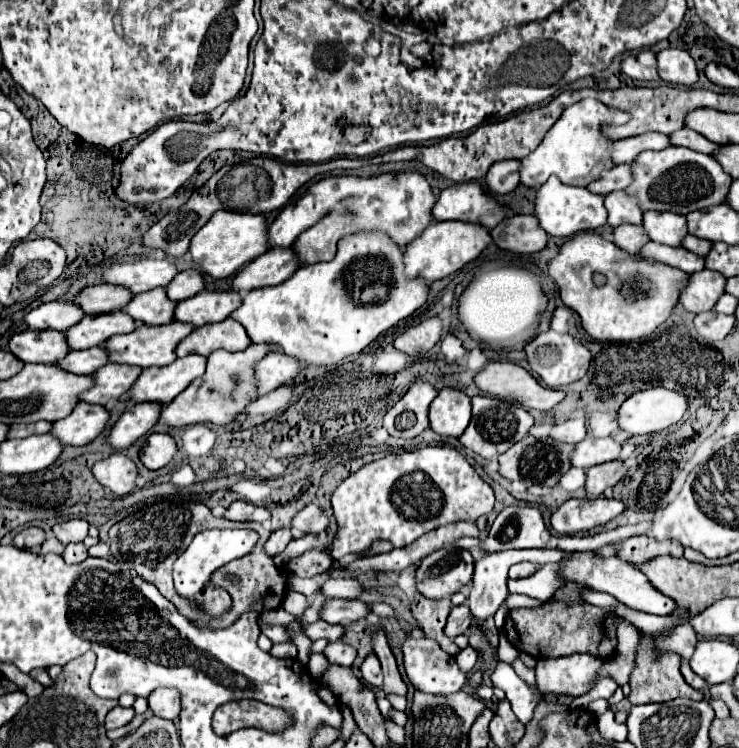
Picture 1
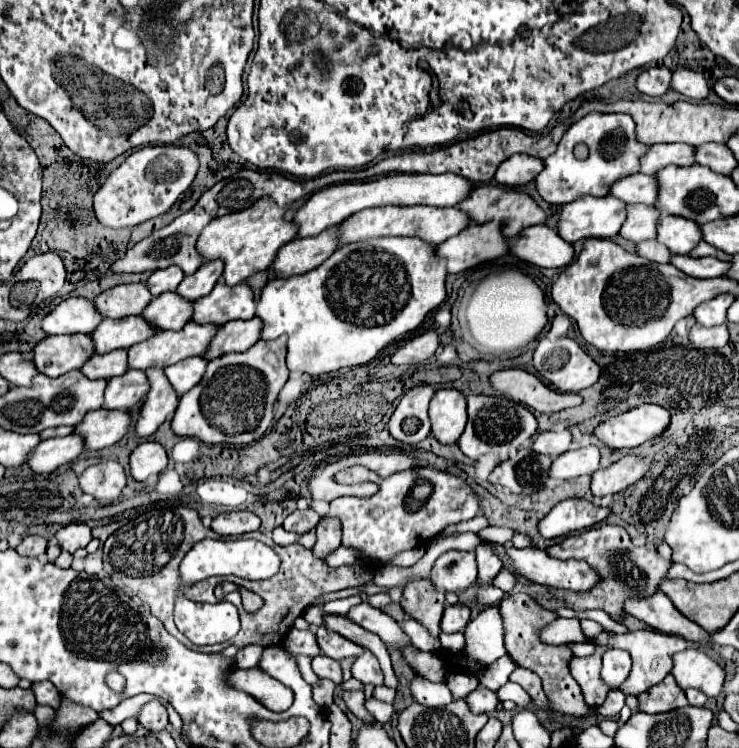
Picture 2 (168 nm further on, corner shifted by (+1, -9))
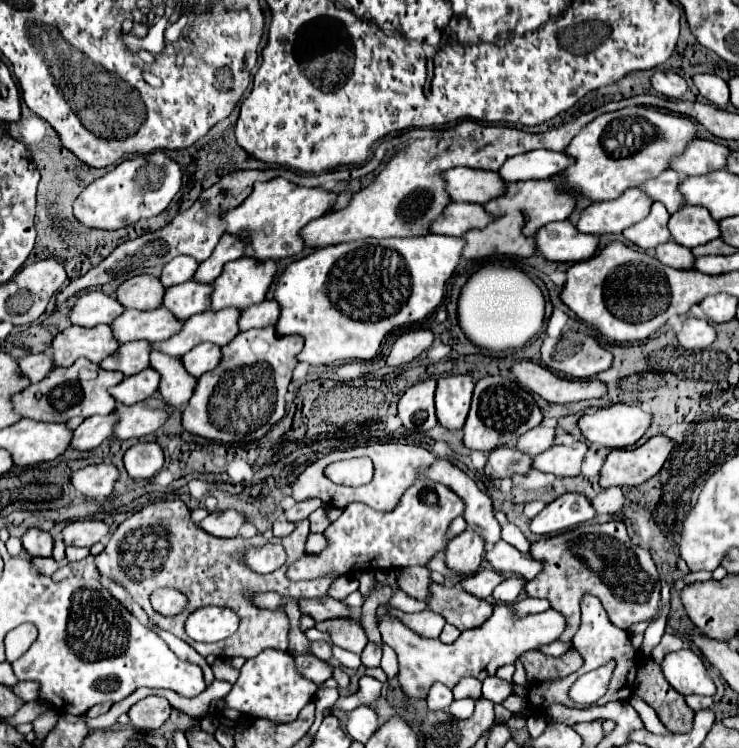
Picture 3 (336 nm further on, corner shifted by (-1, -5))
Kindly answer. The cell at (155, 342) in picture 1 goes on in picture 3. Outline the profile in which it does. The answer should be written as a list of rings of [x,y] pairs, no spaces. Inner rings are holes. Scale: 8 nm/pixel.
[[[208,309],[204,313],[192,315],[190,319],[186,319],[184,329],[178,335],[162,343],[154,343],[152,349],[160,349],[174,357],[182,357],[184,353],[206,341],[224,347],[240,331],[238,329],[240,313],[242,313],[240,309],[222,309],[218,313],[212,313],[212,309]]]

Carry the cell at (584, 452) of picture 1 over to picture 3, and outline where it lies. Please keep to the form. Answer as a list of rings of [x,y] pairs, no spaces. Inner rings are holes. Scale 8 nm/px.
[[[582,441],[572,445],[550,447],[534,457],[534,469],[544,473],[554,473],[560,477],[574,477],[580,473],[580,465],[584,461],[586,451],[588,447]]]

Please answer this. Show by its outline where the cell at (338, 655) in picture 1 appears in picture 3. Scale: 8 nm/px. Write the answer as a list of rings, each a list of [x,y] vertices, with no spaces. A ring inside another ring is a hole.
[[[300,655],[294,659],[298,673],[302,673],[302,677],[306,677],[308,681],[314,681],[316,685],[324,683],[326,679],[332,677],[332,669],[330,663],[318,659],[318,657],[310,657],[310,655]]]

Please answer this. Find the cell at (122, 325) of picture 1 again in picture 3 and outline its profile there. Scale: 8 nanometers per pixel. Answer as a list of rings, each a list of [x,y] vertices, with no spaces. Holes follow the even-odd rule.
[[[158,307],[152,311],[124,311],[114,323],[112,331],[120,343],[146,339],[150,343],[166,341],[174,333],[182,329],[184,321],[176,321],[176,317],[166,309]]]

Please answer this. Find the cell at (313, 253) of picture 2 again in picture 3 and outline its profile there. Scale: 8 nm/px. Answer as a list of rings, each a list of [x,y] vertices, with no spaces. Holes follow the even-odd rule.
[[[416,139],[406,149],[392,155],[386,167],[376,175],[376,179],[354,193],[346,209],[338,213],[326,213],[310,221],[302,229],[302,239],[306,245],[320,249],[344,241],[360,241],[368,237],[422,237],[430,233],[430,225],[444,213],[450,203],[446,193],[446,181],[440,177],[440,171],[432,167],[430,155],[440,149],[440,143],[434,139]]]

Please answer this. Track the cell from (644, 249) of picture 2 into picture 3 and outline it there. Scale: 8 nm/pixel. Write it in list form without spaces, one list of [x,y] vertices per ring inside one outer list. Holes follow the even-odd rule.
[[[668,241],[656,247],[656,257],[658,261],[662,261],[664,265],[670,265],[674,269],[692,269],[694,267],[694,255],[690,249]]]

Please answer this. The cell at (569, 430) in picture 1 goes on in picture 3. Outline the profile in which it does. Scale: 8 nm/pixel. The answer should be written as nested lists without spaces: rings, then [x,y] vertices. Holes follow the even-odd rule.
[[[534,427],[530,431],[526,431],[522,437],[518,437],[516,441],[516,449],[536,457],[538,453],[546,451],[554,441],[554,429],[546,429],[546,427]]]

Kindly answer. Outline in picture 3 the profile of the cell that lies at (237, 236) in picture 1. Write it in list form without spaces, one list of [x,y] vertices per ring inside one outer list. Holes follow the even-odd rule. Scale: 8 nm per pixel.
[[[282,177],[266,183],[256,183],[254,191],[240,207],[224,213],[226,231],[242,237],[250,235],[250,243],[244,251],[246,257],[254,257],[258,261],[292,257],[304,249],[304,241],[300,237],[302,227],[312,219],[328,213],[330,205],[334,205],[334,197],[338,197],[338,193],[320,187],[300,187]]]

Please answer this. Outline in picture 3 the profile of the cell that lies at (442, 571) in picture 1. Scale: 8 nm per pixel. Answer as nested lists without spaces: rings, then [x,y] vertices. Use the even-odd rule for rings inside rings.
[[[470,529],[462,531],[454,539],[450,539],[450,543],[446,547],[448,569],[452,569],[454,573],[460,573],[460,575],[476,573],[478,565],[482,561],[484,547],[486,547],[486,543],[482,541],[482,537],[478,537],[478,533],[470,531]]]

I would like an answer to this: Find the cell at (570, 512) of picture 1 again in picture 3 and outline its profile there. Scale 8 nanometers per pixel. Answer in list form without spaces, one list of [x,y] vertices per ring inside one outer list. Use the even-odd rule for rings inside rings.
[[[566,493],[556,501],[548,503],[542,513],[530,521],[530,531],[536,535],[550,535],[564,531],[572,525],[594,519],[596,511],[590,501],[580,493]]]

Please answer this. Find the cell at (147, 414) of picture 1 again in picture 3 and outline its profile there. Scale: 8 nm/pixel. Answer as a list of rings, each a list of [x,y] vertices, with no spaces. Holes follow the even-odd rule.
[[[152,351],[150,353],[150,367],[156,369],[162,375],[160,381],[160,395],[168,405],[174,407],[184,407],[188,403],[188,399],[194,393],[194,385],[196,385],[196,377],[188,375],[180,357],[170,357],[166,353],[158,353]]]

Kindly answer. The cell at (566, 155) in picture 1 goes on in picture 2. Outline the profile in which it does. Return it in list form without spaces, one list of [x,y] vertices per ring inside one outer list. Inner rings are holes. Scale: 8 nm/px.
[[[588,113],[586,117],[578,119],[568,127],[564,133],[558,149],[544,159],[544,169],[540,175],[536,175],[536,191],[538,195],[554,205],[564,205],[574,201],[580,195],[594,195],[604,197],[608,195],[608,189],[614,181],[638,173],[640,169],[640,157],[646,153],[646,145],[638,143],[634,137],[634,121],[630,115],[624,113]],[[584,143],[590,149],[588,159],[580,161],[574,157],[572,149]]]

